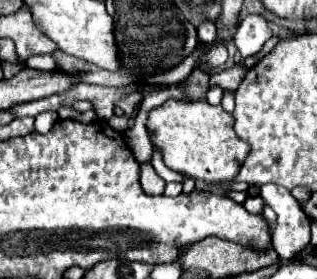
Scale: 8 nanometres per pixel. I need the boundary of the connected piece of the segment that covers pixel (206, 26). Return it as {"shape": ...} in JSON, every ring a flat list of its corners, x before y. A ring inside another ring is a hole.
{"shape":[[203,20,197,30,199,30,199,40,201,40,201,42,213,44,216,41,217,29,211,20]]}

